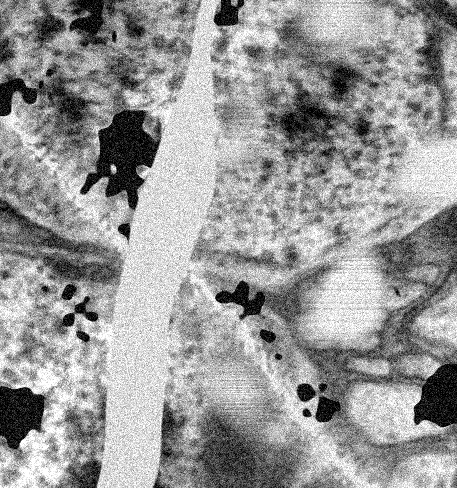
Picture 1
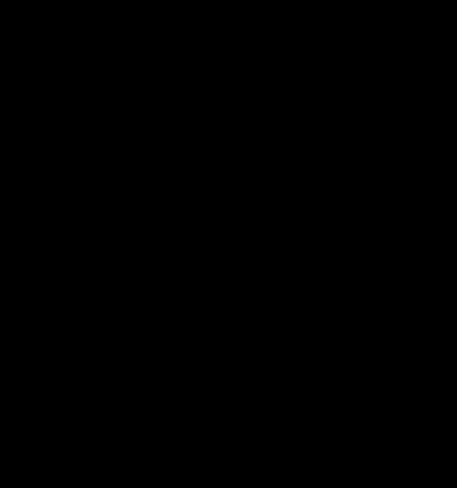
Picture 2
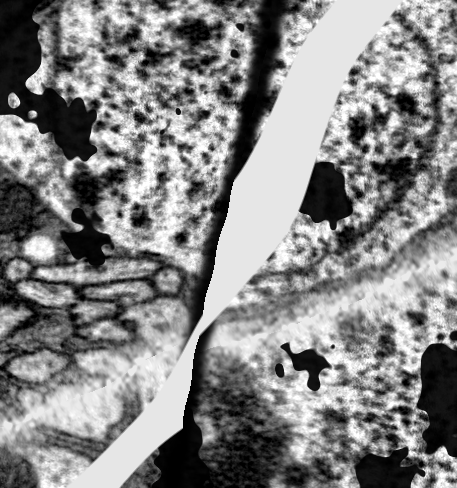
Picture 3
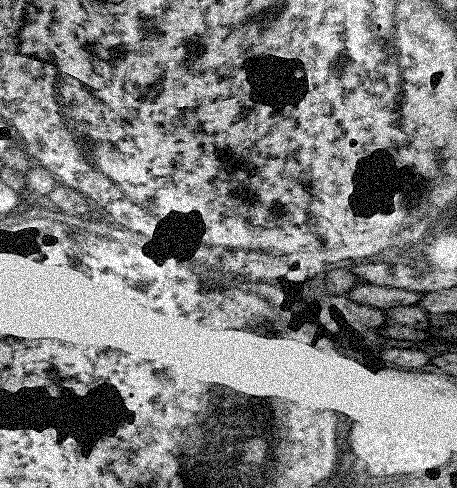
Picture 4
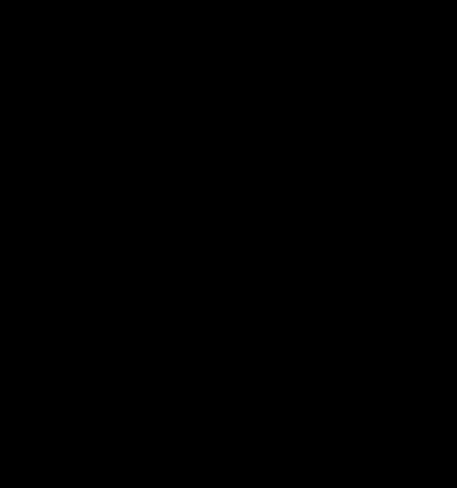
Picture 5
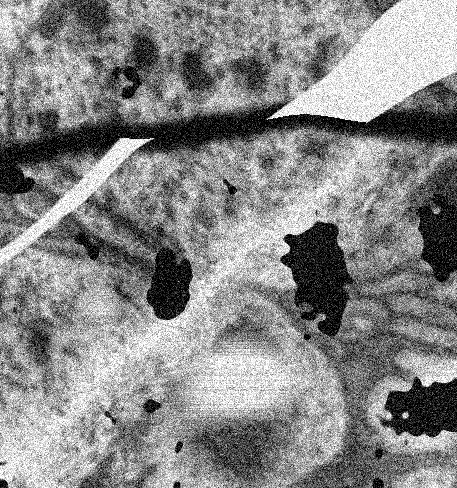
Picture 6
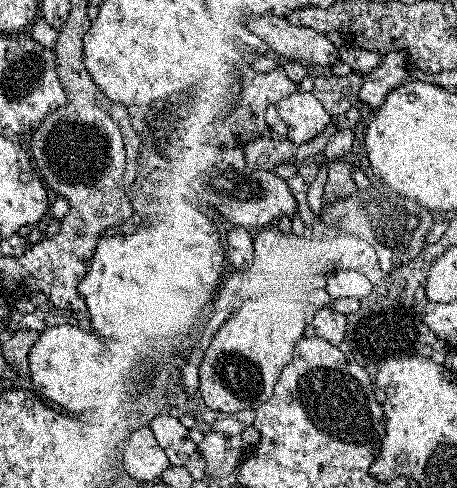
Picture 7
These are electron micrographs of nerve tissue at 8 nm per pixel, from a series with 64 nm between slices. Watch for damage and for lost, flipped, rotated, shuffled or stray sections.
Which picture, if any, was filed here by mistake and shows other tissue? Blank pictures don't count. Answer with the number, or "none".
7

